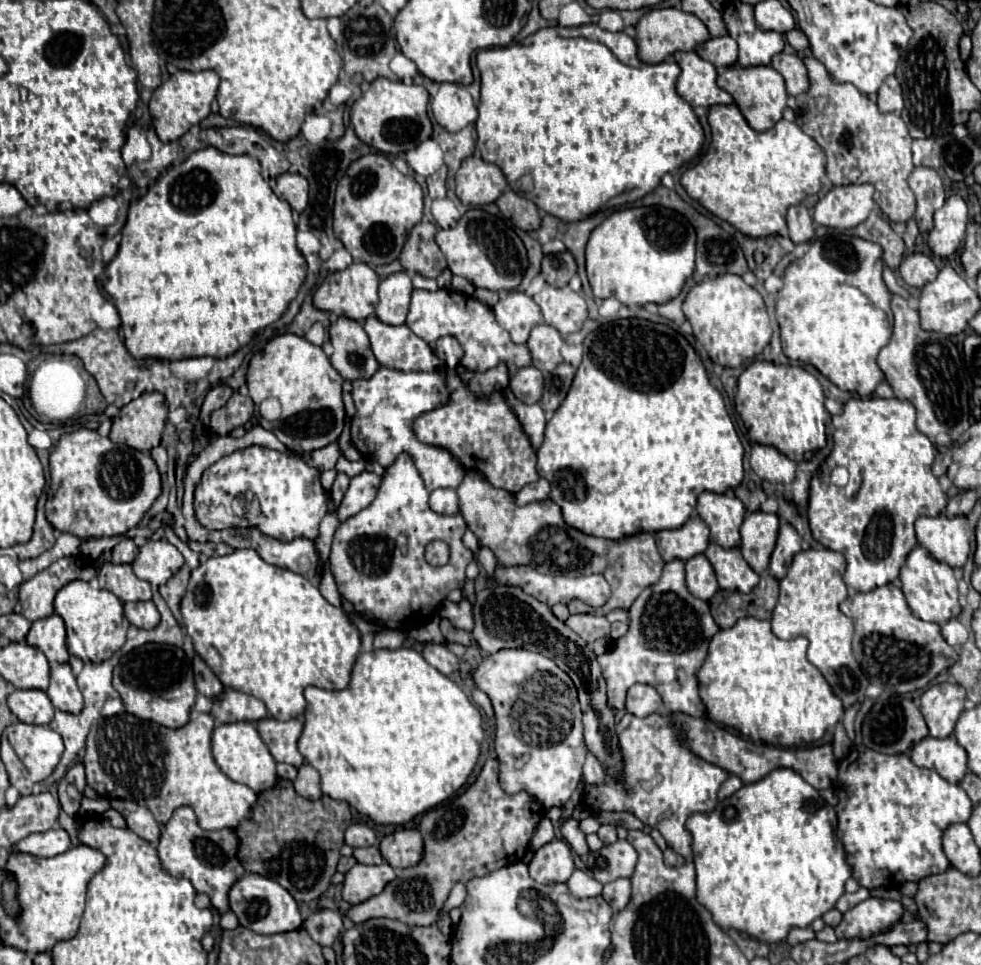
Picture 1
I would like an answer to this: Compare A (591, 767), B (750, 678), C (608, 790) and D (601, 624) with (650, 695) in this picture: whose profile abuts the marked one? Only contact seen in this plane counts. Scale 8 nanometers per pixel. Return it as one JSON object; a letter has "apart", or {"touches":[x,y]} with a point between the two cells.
{"A":"apart","B":"apart","C":{"touches":[640,716]},"D":"apart"}

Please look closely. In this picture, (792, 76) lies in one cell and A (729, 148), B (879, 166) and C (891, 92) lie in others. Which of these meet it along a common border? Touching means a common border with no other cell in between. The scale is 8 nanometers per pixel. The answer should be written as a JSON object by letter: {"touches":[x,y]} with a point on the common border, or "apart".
{"A":"apart","B":{"touches":[807,77]},"C":"apart"}

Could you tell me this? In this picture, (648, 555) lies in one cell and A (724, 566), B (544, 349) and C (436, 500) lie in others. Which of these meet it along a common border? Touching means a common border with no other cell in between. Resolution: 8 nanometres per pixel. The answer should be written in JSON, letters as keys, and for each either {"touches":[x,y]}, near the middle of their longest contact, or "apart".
{"A":"apart","B":"apart","C":{"touches":[457,500]}}

